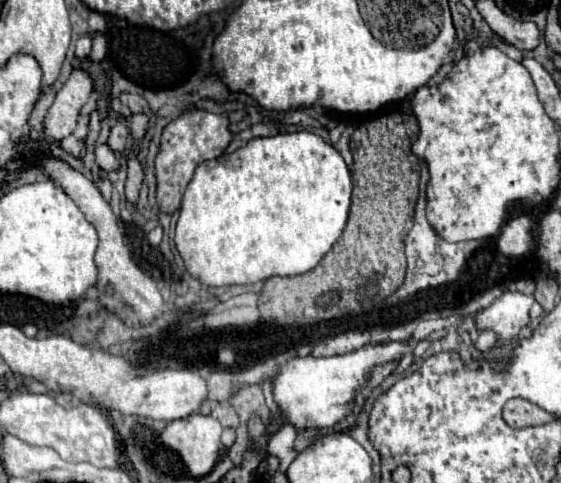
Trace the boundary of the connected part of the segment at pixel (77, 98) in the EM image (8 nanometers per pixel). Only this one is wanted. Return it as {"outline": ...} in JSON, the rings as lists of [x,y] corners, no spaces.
{"outline":[[[74,70],[62,90],[56,94],[54,104],[48,110],[44,120],[46,124],[46,138],[62,140],[64,136],[72,134],[76,128],[76,120],[80,108],[92,94],[92,80],[84,70]]]}

